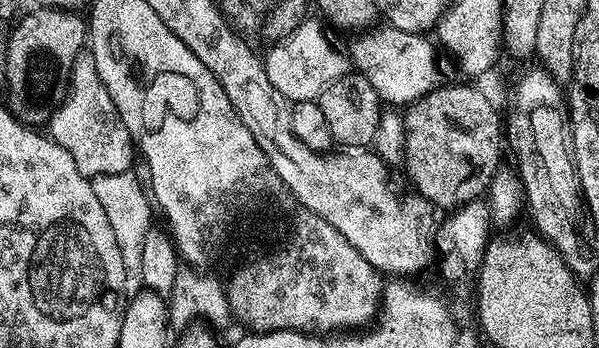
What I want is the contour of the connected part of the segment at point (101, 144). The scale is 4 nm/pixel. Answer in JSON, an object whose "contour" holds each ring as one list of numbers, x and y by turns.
{"contour":[[88,48,82,49,73,61,73,75,69,78,69,95,63,100,61,107,53,113,47,123,48,133,75,160,75,168,87,179,92,180,100,174,123,173,132,167,135,157,135,143,129,137,127,128,103,84,99,80,99,68,95,68,95,56]]}

